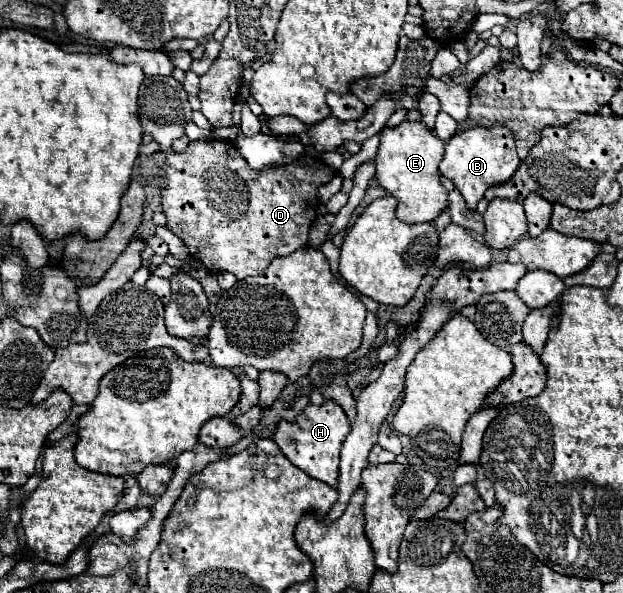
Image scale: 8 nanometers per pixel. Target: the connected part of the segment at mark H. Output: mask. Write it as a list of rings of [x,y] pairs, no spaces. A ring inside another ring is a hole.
[[[325,400],[321,406],[309,404],[309,408],[305,408],[305,412],[297,418],[297,424],[281,424],[281,428],[277,428],[277,436],[273,436],[273,440],[297,468],[301,468],[305,474],[309,474],[317,480],[323,480],[325,484],[329,484],[333,488],[337,488],[339,452],[341,452],[341,444],[347,438],[349,430],[351,430],[351,424],[349,424],[345,412],[333,400]]]

